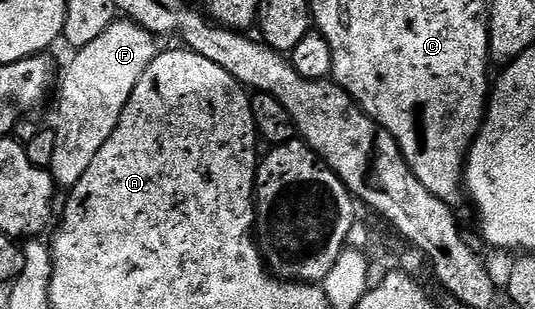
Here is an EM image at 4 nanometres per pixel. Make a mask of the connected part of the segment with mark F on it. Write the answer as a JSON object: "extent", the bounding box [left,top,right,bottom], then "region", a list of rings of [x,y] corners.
{"extent":[48,17,159,189],"region":[[[121,17],[103,29],[91,45],[74,54],[77,56],[70,61],[59,81],[61,100],[57,103],[55,157],[48,168],[58,188],[72,189],[79,177],[91,169],[91,161],[95,161],[99,149],[107,145],[107,137],[115,133],[115,125],[119,125],[119,117],[127,101],[131,101],[139,77],[147,73],[147,65],[151,65],[159,54],[157,43],[147,29],[128,17]]]}

